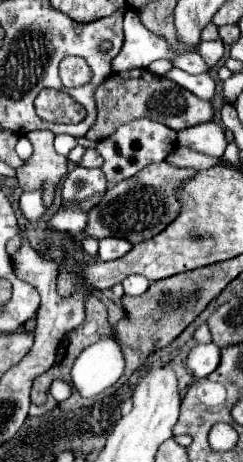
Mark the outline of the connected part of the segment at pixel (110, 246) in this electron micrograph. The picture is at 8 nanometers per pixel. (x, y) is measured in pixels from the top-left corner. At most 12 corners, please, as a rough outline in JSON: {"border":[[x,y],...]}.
{"border":[[102,238],[102,260],[122,258],[132,244],[122,238]]}

